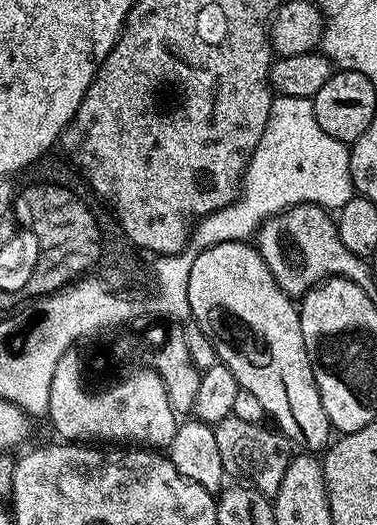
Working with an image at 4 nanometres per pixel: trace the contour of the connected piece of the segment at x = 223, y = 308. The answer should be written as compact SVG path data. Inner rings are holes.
M237 240L201 249L192 262L192 274L188 274L188 306L200 330L208 334L220 363L232 370L239 388L248 390L248 394L256 394L267 417L275 420L273 423L287 441L294 446L299 444L302 450L325 449L331 443L332 429L328 414L324 414L324 402L320 402L320 390L308 362L308 350L300 330L299 305L286 296L284 290L280 290L257 247L253 243Z

